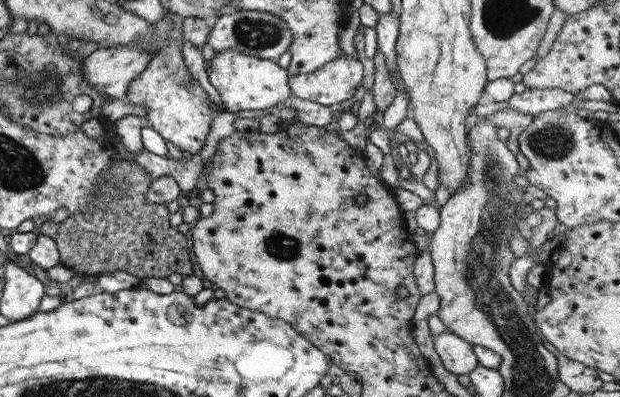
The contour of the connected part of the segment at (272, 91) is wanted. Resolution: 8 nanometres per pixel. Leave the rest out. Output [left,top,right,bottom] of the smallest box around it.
[206,48,293,112]

